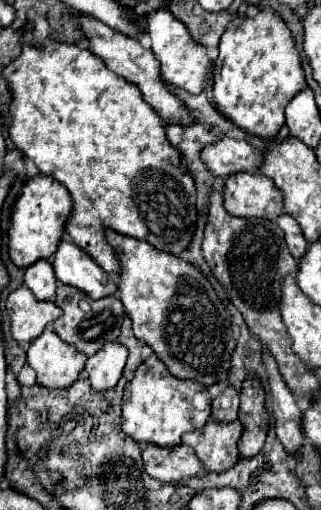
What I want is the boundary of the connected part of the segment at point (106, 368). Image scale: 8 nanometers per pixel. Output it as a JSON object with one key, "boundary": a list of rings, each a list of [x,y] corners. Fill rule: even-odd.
{"boundary":[[[109,342],[97,354],[89,356],[85,370],[89,372],[93,390],[105,392],[109,388],[115,388],[121,378],[125,362],[127,362],[127,348],[119,342]]]}

